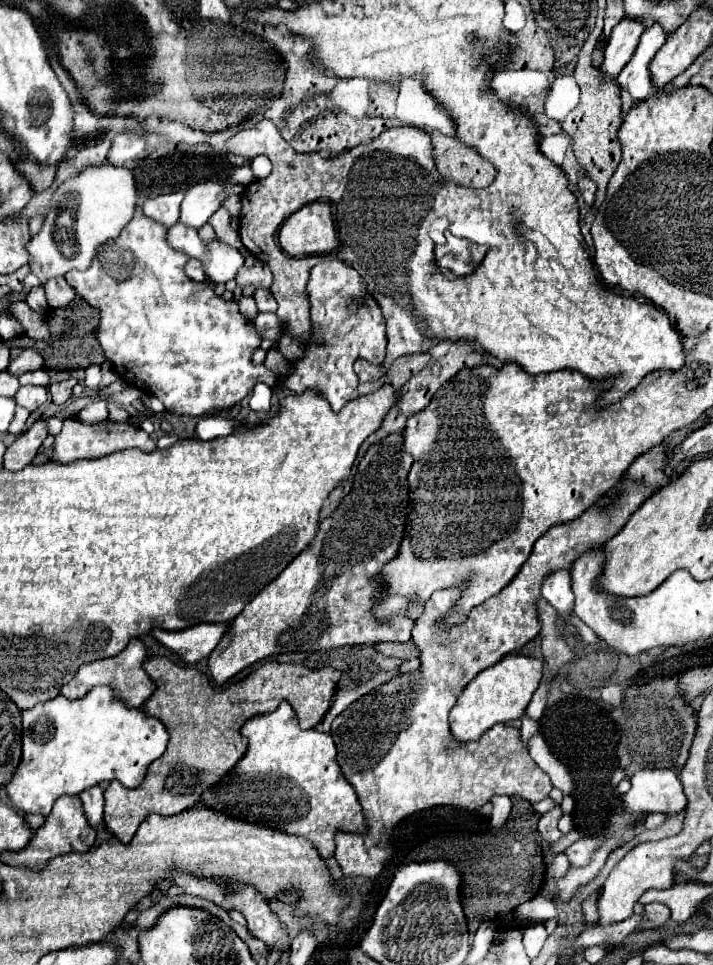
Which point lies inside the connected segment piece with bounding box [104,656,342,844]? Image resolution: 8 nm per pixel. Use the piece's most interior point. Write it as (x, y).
(204, 723)

